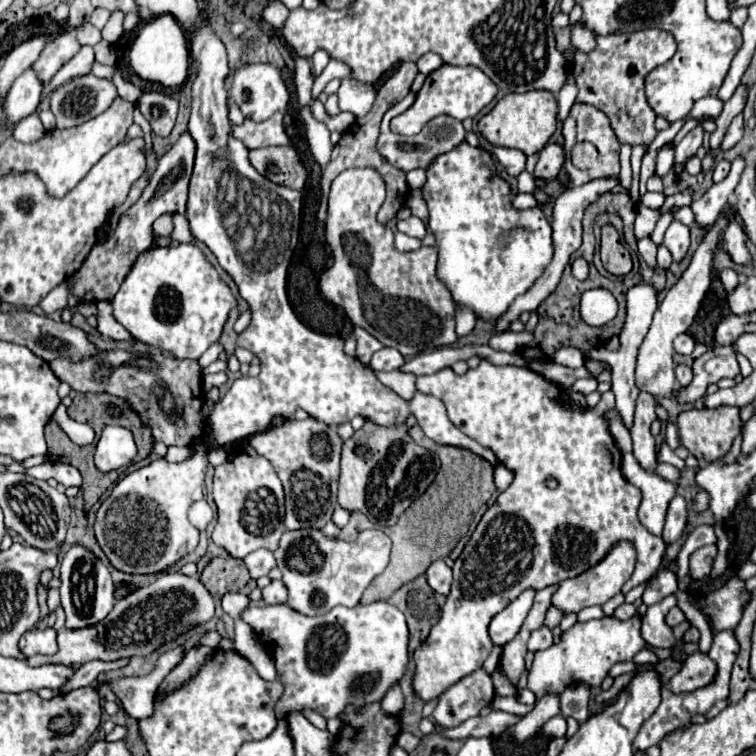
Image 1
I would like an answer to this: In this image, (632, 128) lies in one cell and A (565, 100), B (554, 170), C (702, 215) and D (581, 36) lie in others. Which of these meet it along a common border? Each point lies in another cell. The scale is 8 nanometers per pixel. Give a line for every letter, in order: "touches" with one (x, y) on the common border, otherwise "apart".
A: touches (574, 85)
B: apart
C: apart
D: touches (579, 48)

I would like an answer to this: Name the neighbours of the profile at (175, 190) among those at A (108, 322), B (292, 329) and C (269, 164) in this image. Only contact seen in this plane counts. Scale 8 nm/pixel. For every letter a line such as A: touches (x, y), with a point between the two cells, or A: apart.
A: touches (102, 299)
B: touches (192, 169)
C: apart

